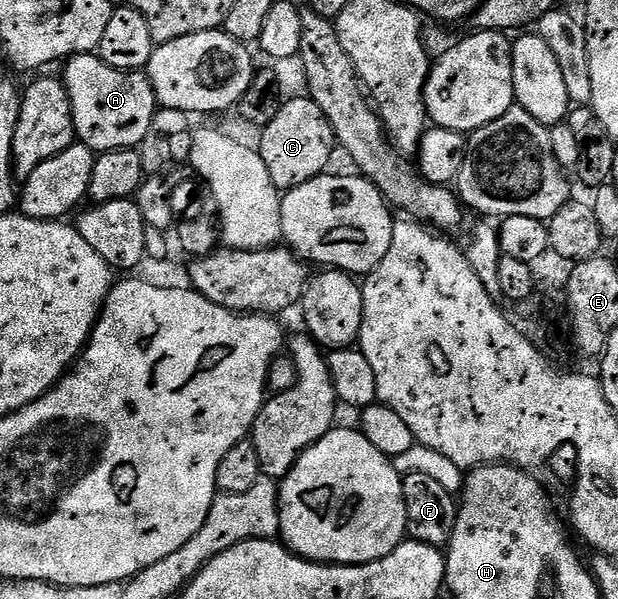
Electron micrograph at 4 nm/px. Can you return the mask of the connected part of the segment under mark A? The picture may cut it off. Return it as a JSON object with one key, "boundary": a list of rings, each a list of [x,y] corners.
{"boundary":[[[78,53],[64,62],[63,80],[71,99],[77,141],[100,155],[116,149],[137,149],[159,108],[148,76],[116,69],[92,53]]]}

